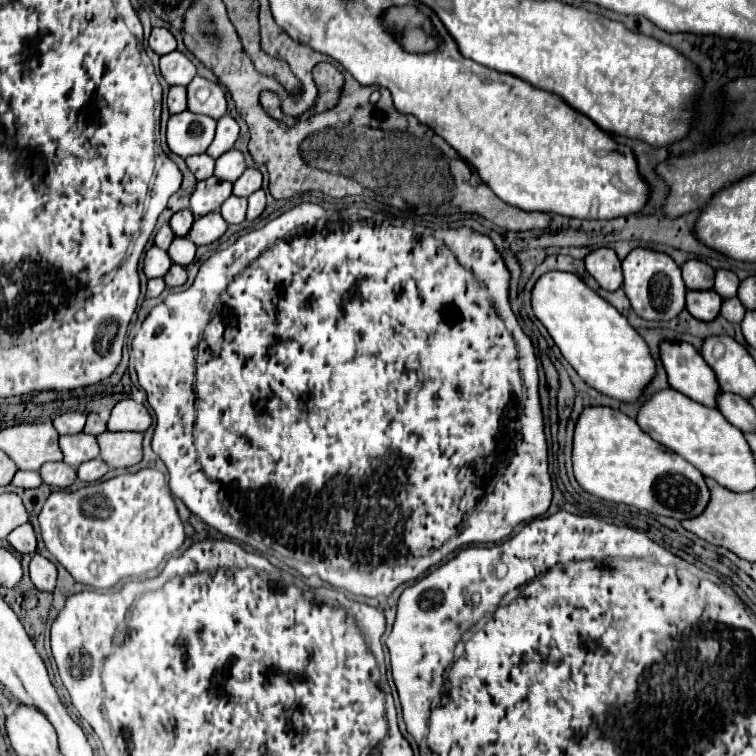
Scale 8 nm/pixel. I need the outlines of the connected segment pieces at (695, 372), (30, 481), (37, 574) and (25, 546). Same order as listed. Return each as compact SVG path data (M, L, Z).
M663 340L659 344L659 356L667 380L675 390L705 406L715 406L713 396L717 396L719 384L713 370L691 344Z
M19 470L13 476L11 484L21 486L21 488L37 488L37 486L41 486L41 476L39 476L39 472L23 472L23 470Z
M35 554L31 564L29 564L29 574L31 574L31 582L35 584L37 590L41 592L53 592L55 590L55 582L57 582L57 568L53 562L49 562L47 558Z
M23 524L19 528L15 528L9 536L7 536L7 542L21 554L35 554L35 548L37 548L37 540L35 540L35 532L31 528L31 524Z

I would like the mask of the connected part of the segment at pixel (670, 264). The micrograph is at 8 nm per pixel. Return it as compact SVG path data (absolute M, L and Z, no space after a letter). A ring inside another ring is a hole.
M635 248L623 260L623 290L631 300L633 310L645 320L671 320L685 308L685 284L675 260L659 250Z

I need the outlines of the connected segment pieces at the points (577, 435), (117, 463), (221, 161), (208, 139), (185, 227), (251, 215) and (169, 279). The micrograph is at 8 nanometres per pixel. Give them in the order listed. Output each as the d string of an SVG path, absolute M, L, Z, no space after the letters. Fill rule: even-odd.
M609 406L583 408L573 432L571 460L579 486L609 502L629 504L677 520L701 514L709 502L703 474L693 464L649 438L633 418Z
M103 432L97 436L101 460L111 468L133 466L141 460L141 440L141 432Z
M229 150L223 156L217 158L217 166L215 166L215 176L221 180L229 180L235 182L243 172L245 172L245 158L239 150Z
M189 110L171 114L167 122L167 144L173 154L187 158L207 152L215 136L215 120Z
M179 210L177 214L173 214L169 224L171 224L175 236L187 236L191 226L193 226L193 222L195 222L195 216L193 216L191 210Z
M257 190L249 196L249 210L247 210L247 220L253 222L257 216L261 216L261 212L265 210L265 192Z
M173 264L169 268L169 272L165 274L165 282L169 288L175 288L175 286L183 286L187 282L187 270L179 264Z

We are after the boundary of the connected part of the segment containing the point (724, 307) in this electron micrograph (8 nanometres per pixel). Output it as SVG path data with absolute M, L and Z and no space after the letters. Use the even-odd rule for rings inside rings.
M727 298L721 304L721 316L725 316L729 322L741 322L745 314L743 304L739 302L739 298Z

